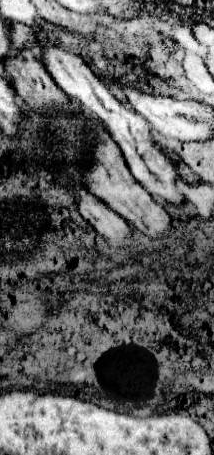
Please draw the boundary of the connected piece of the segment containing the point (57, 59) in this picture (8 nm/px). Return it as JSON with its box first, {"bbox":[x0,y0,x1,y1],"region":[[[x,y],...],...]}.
{"bbox":[45,46,183,204],"region":[[[47,46],[47,64],[45,66],[47,66],[51,78],[57,82],[57,86],[69,98],[75,98],[91,116],[95,116],[95,118],[99,118],[99,122],[103,122],[105,130],[109,132],[113,142],[123,152],[123,158],[131,170],[131,174],[137,178],[137,182],[141,182],[145,186],[145,190],[151,192],[153,196],[159,196],[169,204],[181,204],[183,194],[175,188],[175,178],[177,178],[175,162],[169,156],[165,156],[165,152],[159,150],[159,146],[155,146],[155,142],[151,140],[153,134],[151,134],[151,130],[147,130],[147,122],[143,122],[143,118],[139,118],[139,114],[135,114],[133,110],[127,110],[79,56],[63,52],[57,46]]]}

